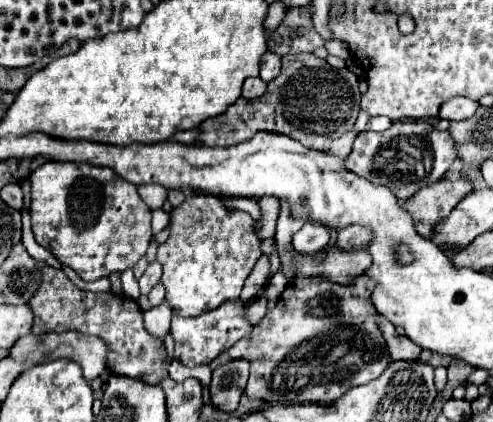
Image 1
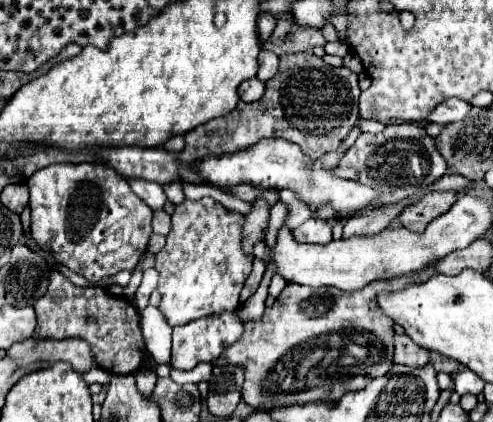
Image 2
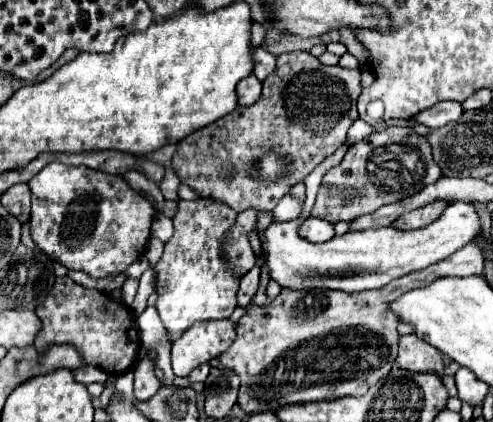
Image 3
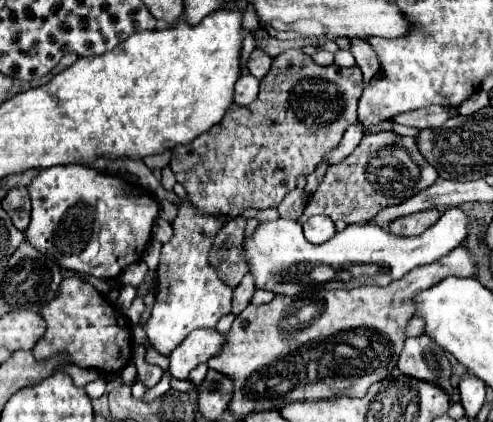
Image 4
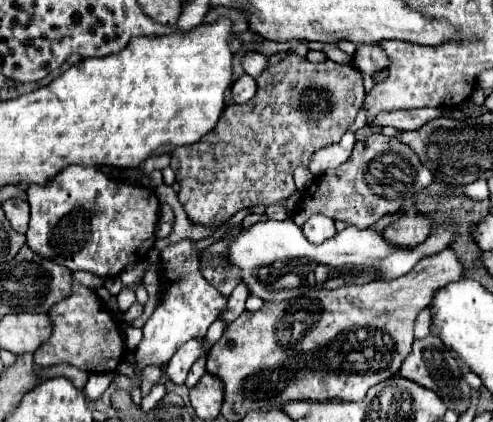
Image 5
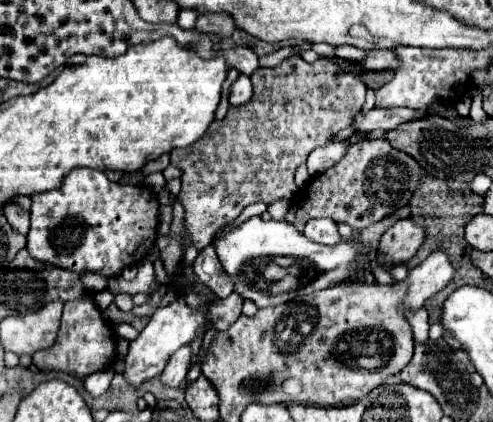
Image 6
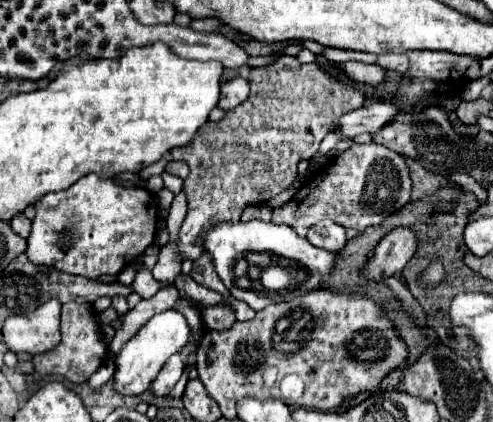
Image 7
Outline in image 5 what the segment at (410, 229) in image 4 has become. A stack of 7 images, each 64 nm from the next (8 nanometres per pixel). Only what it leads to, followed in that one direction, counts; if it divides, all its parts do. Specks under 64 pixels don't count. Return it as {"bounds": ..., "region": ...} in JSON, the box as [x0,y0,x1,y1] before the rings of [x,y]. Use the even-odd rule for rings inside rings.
{"bounds":[382,214,430,248],"region":[[[404,214],[396,218],[382,236],[400,248],[416,248],[416,244],[422,244],[430,234],[430,220],[422,214]]]}

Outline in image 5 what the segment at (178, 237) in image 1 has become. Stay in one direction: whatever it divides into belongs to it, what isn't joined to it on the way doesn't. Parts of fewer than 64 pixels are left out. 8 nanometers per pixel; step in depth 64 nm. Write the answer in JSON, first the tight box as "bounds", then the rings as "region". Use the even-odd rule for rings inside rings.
{"bounds":[134,240,226,370],"region":[[[182,240],[168,246],[160,254],[162,266],[162,300],[146,326],[142,328],[144,336],[140,344],[134,348],[134,364],[138,370],[146,366],[162,368],[168,364],[172,354],[190,338],[204,338],[208,326],[218,320],[220,312],[224,312],[226,298],[202,276],[200,272],[200,254],[192,250],[192,240]]]}

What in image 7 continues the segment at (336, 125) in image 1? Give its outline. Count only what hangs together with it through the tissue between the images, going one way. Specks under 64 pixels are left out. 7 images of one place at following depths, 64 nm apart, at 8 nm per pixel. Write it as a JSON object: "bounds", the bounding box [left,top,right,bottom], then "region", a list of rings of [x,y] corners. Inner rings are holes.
{"bounds":[170,56,364,262],"region":[[[280,56],[278,60],[262,68],[252,68],[248,74],[248,84],[250,96],[240,106],[224,112],[222,120],[218,122],[206,122],[190,140],[190,144],[174,148],[170,152],[174,160],[184,160],[190,166],[190,174],[184,180],[188,214],[176,238],[180,262],[196,260],[202,256],[202,238],[212,224],[238,222],[246,206],[268,202],[272,196],[278,196],[282,190],[286,190],[298,174],[298,162],[310,160],[316,154],[320,142],[328,134],[328,124],[332,124],[332,120],[338,120],[342,114],[364,106],[362,92],[358,92],[354,84],[350,84],[348,80],[336,80],[314,62],[300,64],[294,56]]]}

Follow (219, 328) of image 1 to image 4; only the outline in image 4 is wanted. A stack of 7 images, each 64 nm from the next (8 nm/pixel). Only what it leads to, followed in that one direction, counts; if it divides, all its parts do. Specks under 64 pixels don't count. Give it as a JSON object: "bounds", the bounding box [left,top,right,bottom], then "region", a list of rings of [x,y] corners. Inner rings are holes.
{"bounds":[170,328,224,380],"region":[[[214,328],[192,332],[192,336],[188,336],[170,354],[170,374],[178,380],[186,380],[192,368],[220,352],[220,344],[224,344],[224,336],[218,334]]]}

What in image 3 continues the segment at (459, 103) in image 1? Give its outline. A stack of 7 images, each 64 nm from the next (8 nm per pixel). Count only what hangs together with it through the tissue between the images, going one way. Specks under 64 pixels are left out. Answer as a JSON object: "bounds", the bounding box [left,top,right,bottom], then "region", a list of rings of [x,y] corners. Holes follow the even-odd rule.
{"bounds":[410,100,462,128],"region":[[[452,100],[448,102],[440,102],[440,104],[434,104],[432,108],[426,108],[424,112],[418,112],[416,116],[412,116],[410,120],[412,122],[418,122],[422,126],[428,126],[428,128],[440,128],[448,122],[454,122],[462,116],[462,104],[456,104]]]}

